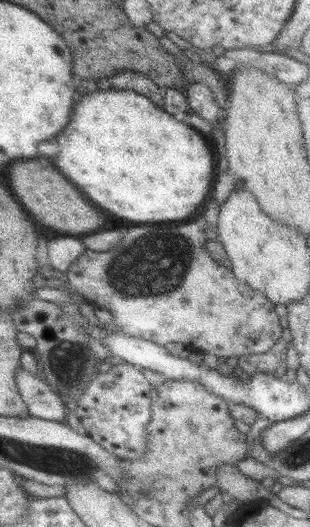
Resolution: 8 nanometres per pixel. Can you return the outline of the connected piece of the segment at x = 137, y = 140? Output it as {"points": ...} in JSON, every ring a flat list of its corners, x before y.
{"points":[[112,87,84,93,69,116,60,134,55,134,58,154,54,164,98,208,132,224,184,223,203,211,216,171,208,140,190,124,175,120,143,94]]}

